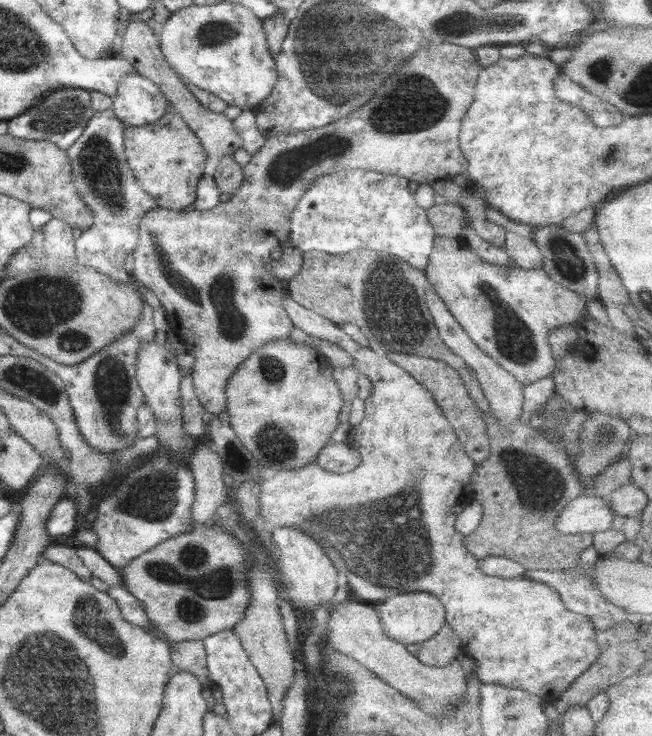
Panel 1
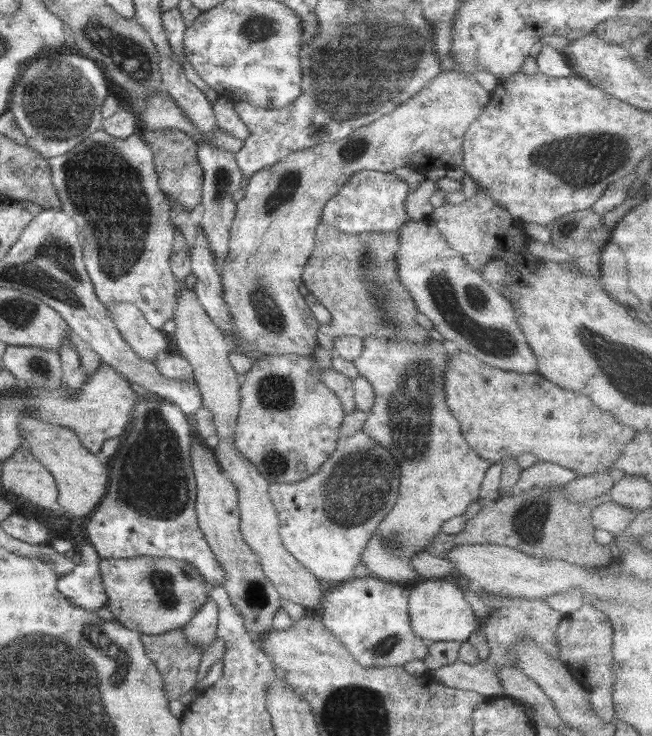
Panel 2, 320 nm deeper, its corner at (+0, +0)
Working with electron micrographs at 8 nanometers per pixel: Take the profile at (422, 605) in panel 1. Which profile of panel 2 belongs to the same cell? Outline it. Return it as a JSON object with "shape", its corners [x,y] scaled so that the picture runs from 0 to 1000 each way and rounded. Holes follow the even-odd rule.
{"shape":[[[658,785],[627,802],[627,840],[632,856],[655,874],[719,870],[725,856],[735,852],[722,821],[701,793],[690,787]]]}

